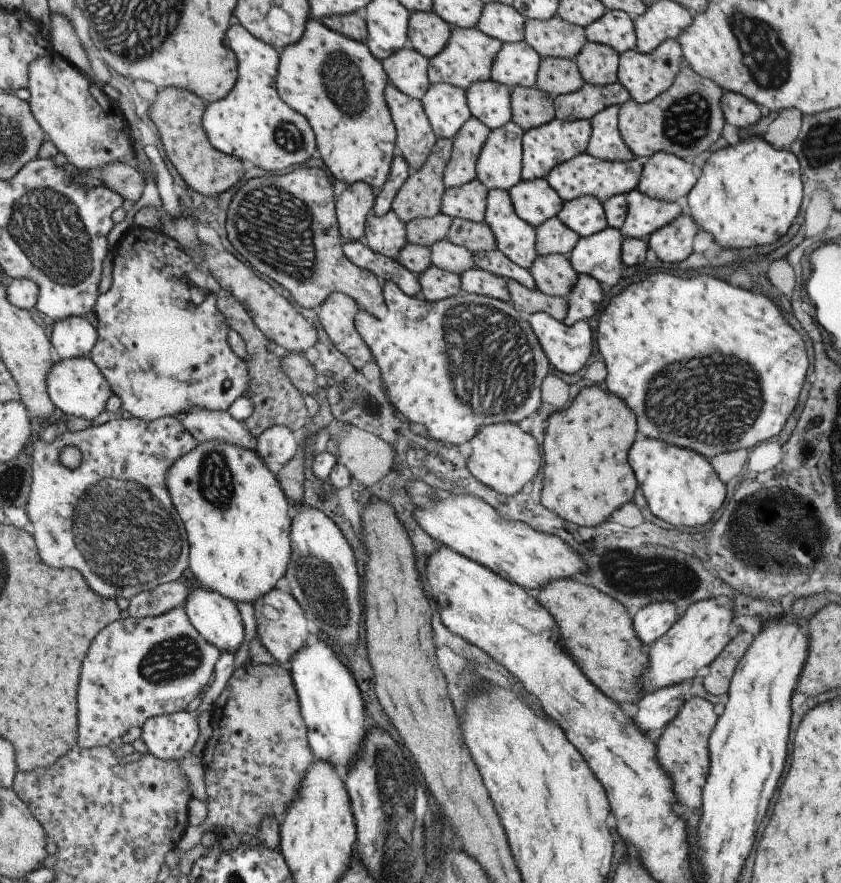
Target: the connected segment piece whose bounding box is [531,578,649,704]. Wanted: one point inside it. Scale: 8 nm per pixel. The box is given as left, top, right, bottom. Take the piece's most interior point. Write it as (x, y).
(598, 632)

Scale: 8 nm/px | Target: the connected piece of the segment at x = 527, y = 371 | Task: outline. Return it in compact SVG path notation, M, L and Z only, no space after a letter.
M386 281L382 283L383 298L388 308L387 317L382 320L376 318L372 314L360 308L356 314L355 328L360 338L366 342L370 352L372 352L373 361L376 362L380 368L381 381L388 392L388 400L409 423L418 423L425 426L428 435L434 440L442 441L444 443L452 444L453 447L459 446L465 442L472 440L478 430L482 426L490 424L498 424L500 422L512 422L512 424L520 424L526 416L530 416L532 412L537 412L541 407L541 385L544 378L550 372L550 362L546 354L542 351L530 324L524 319L514 308L511 303L496 300L496 298L488 298L480 294L470 294L460 290L459 294L440 300L438 302L427 302L421 297L406 296L394 282Z

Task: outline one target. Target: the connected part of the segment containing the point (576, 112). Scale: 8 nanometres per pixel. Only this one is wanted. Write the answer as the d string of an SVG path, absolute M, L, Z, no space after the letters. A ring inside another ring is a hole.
M618 81L608 86L592 86L586 83L578 92L553 98L555 119L562 122L590 121L604 108L622 106L628 100L631 100L630 94Z

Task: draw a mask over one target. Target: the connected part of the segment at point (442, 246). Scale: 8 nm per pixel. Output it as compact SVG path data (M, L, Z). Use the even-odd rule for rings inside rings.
M444 239L431 248L431 264L446 272L452 272L459 277L475 267L473 253L465 247L452 244Z

